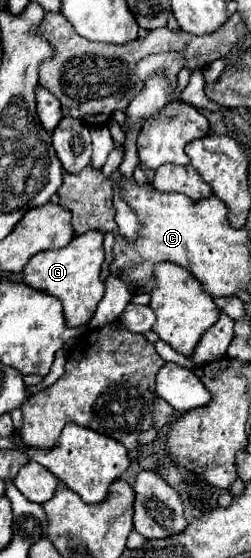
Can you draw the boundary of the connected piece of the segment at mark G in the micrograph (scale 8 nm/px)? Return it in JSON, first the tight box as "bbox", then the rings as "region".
{"bbox":[24,231,104,327],"region":[[[96,231],[74,237],[64,249],[36,253],[24,267],[24,283],[58,297],[64,305],[64,321],[68,327],[86,325],[104,295],[104,281],[100,279],[104,263],[104,237]]]}

